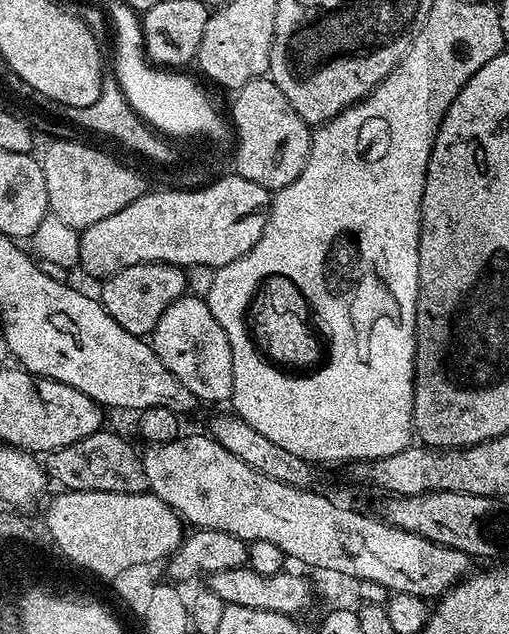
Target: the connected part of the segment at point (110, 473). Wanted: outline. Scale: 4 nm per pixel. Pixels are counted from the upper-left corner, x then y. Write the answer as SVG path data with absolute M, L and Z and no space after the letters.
M108 429L91 433L74 444L51 452L46 459L46 474L53 484L61 483L59 486L65 491L142 493L149 490L141 452L136 452L122 436Z

